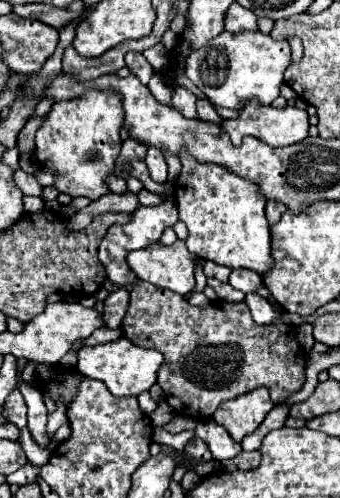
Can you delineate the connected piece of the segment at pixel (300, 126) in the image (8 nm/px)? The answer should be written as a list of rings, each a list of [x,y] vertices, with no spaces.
[[[255,100],[247,104],[237,120],[227,120],[223,124],[223,130],[229,134],[231,142],[237,146],[245,136],[253,136],[269,144],[271,148],[285,148],[291,144],[297,144],[309,136],[309,114],[305,110],[299,110],[295,106],[285,106],[283,110],[277,110],[273,106],[261,106]]]

